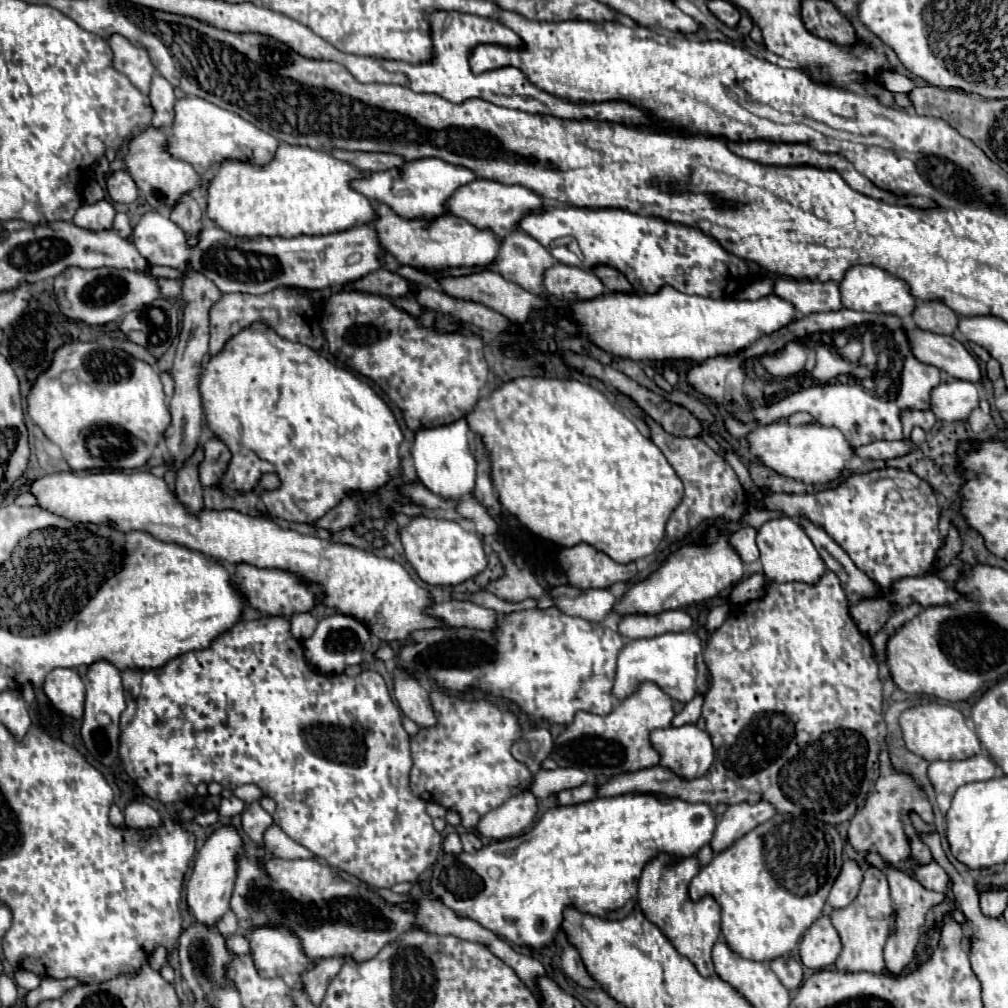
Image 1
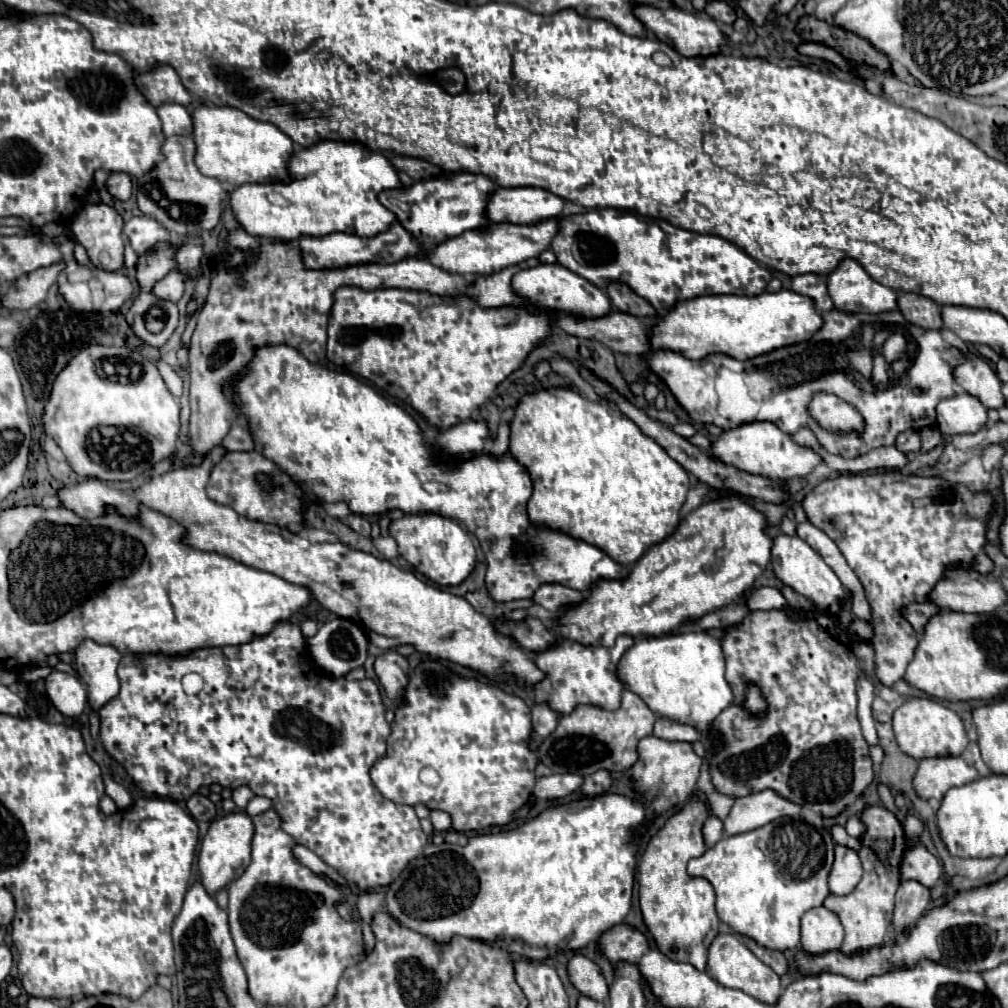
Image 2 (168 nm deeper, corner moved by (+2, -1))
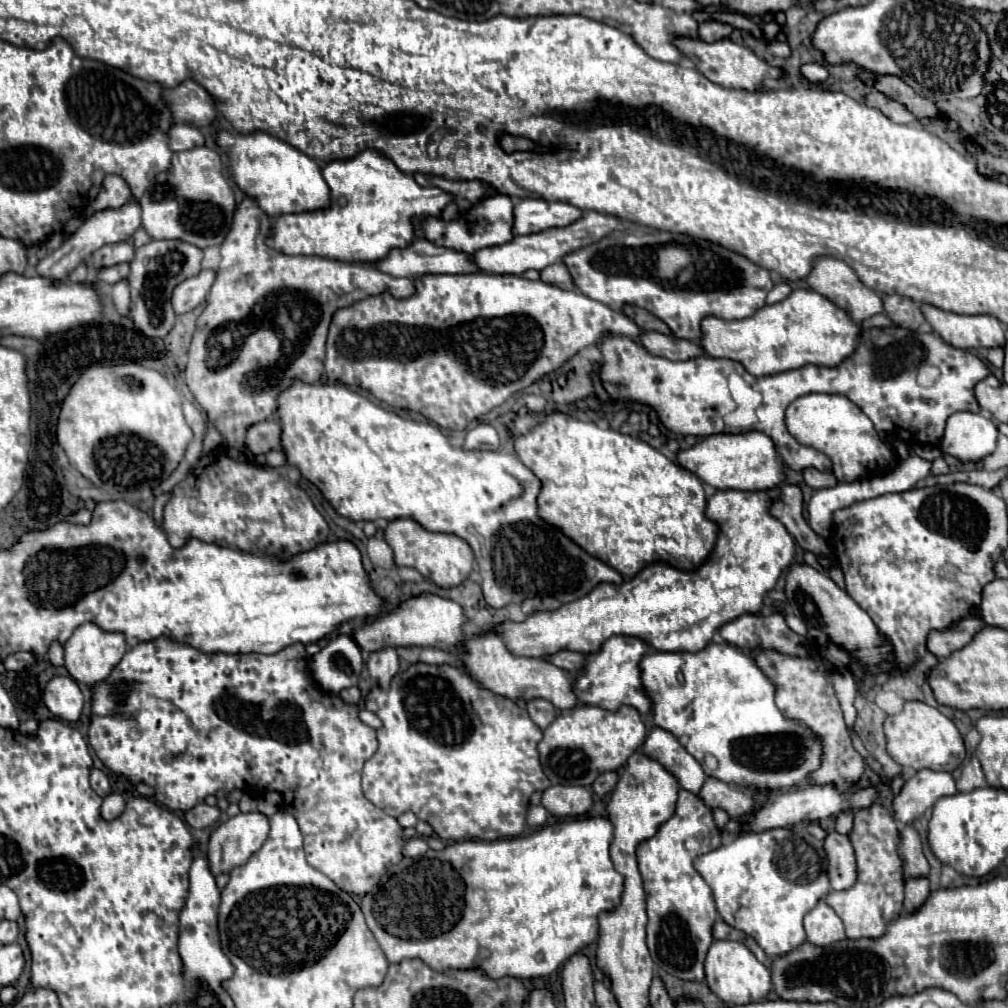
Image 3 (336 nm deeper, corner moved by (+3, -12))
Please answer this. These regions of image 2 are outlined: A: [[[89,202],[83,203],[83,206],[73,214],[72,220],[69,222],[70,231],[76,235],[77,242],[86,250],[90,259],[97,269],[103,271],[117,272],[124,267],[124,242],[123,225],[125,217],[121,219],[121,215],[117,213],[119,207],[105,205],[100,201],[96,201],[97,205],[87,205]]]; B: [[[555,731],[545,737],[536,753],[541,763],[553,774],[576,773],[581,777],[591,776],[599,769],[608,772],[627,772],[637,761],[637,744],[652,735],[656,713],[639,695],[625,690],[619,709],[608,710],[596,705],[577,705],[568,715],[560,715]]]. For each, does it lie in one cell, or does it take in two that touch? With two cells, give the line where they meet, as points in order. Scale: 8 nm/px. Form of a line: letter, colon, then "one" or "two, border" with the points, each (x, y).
A: one
B: one

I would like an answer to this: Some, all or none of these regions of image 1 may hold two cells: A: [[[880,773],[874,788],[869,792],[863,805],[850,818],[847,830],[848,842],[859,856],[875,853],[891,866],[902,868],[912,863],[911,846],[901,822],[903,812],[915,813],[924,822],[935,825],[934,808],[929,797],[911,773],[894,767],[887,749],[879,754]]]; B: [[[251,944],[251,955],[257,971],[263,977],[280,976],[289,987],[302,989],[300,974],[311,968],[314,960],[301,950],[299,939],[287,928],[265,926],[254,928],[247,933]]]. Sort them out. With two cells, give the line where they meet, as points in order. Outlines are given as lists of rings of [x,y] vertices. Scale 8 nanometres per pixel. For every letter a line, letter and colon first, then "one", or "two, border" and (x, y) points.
A: one
B: one

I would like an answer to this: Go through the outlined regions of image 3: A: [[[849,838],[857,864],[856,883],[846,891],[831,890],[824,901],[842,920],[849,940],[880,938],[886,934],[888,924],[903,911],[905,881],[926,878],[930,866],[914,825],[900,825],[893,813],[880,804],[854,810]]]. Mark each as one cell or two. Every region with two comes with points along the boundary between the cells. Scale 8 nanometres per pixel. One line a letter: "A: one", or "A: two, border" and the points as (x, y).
A: two, border (900, 825), (898, 829), (898, 855), (902, 863), (902, 874), (905, 880)

